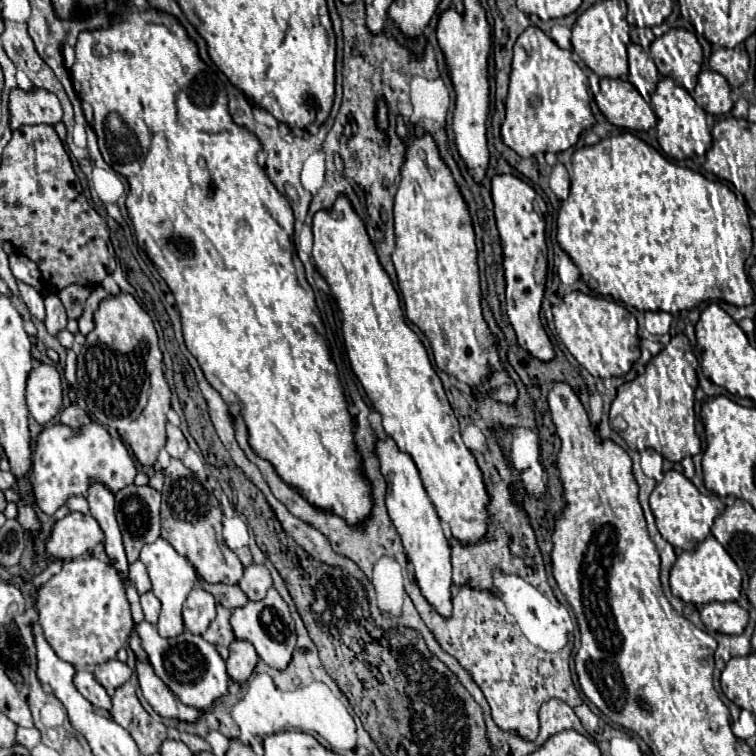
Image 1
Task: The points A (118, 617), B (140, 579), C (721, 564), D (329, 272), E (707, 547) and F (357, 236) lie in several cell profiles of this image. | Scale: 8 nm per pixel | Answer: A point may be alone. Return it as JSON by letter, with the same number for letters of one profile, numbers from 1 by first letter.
{"A":1,"B":2,"C":3,"D":4,"E":3,"F":4}

